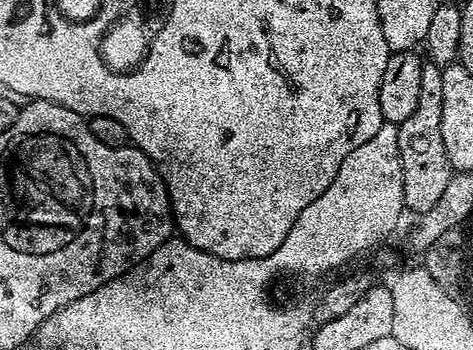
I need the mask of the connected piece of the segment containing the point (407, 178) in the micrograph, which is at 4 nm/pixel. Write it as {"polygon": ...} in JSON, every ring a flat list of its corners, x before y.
{"polygon":[[431,62,424,64,422,86,418,86,418,106,406,122,398,125,398,150,402,162,402,194,404,207,409,213,429,212,446,191,454,174,442,142,442,69]]}

